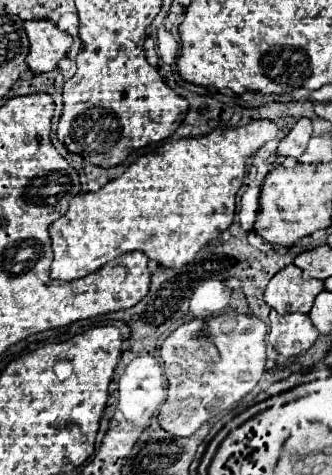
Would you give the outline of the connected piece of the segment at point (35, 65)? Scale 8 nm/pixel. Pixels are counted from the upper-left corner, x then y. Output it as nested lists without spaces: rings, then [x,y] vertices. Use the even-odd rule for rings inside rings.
[[[47,19],[25,21],[25,31],[31,43],[27,65],[33,73],[53,71],[73,45],[73,37]]]

